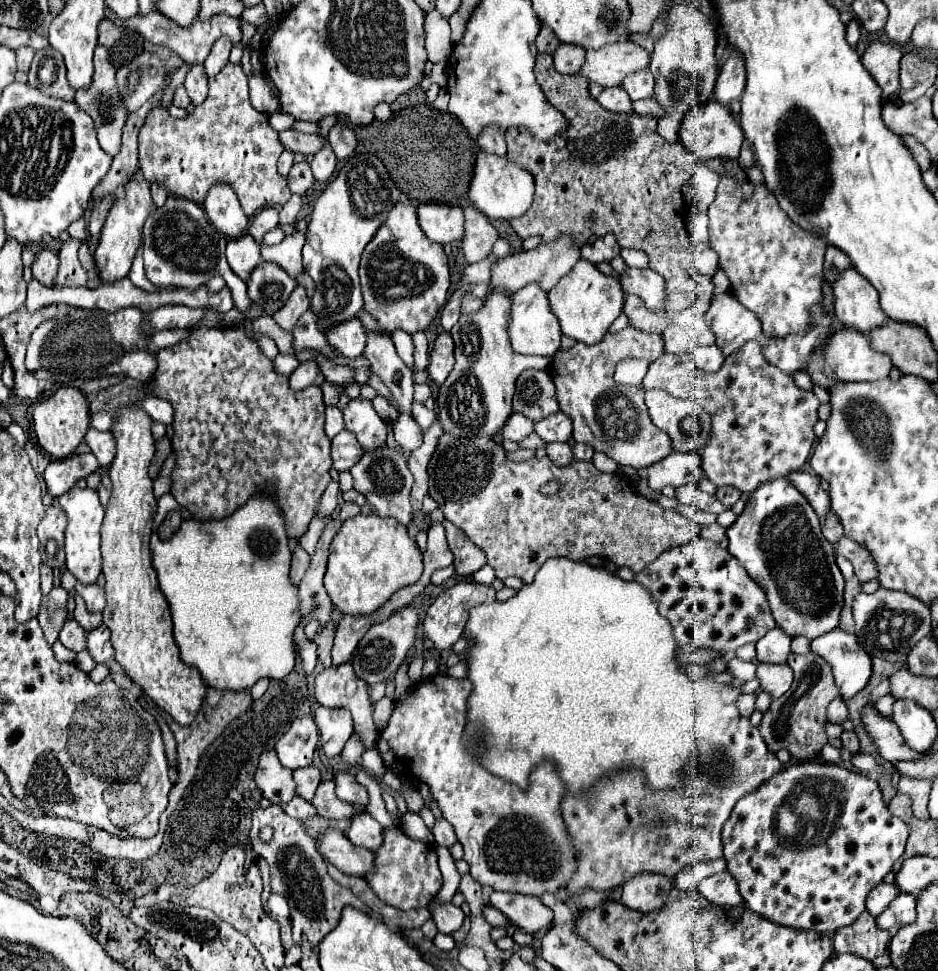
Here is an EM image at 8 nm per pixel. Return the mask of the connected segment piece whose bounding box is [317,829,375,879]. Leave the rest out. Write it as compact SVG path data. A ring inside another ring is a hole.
M327 829L317 839L321 855L339 871L365 879L375 869L375 855L363 847L355 847L339 829Z

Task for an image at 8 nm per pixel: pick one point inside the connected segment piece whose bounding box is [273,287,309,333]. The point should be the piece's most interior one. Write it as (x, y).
(287, 317)

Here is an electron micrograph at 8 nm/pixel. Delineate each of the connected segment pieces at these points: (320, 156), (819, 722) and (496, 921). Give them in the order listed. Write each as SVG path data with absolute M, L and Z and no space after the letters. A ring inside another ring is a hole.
M329 143L323 147L323 151L319 151L313 161L311 161L311 171L313 171L313 177L319 181L319 183L327 183L333 173L337 169L337 159L329 147Z
M791 653L787 663L791 663L793 669L793 677L795 677L793 685L785 695L771 701L771 707L763 715L759 731L769 751L777 753L779 749L787 749L797 761L815 761L821 759L821 749L823 745L827 745L827 733L825 733L825 727L829 723L827 707L839 695L839 689L835 687L831 667L827 667L827 663L819 659L819 655Z
M487 905L483 911L485 911L485 919L487 919L493 927L503 927L503 929L509 929L509 927L511 927L511 921L505 919L505 917L503 917L499 911L495 911L493 907Z

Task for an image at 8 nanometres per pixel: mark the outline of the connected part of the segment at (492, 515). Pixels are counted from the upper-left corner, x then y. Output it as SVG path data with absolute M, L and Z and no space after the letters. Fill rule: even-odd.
M445 433L439 439L439 447L429 463L429 495L439 503L447 521L465 531L465 535L469 535L471 541L485 551L487 563L497 571L499 579L519 577L525 583L533 581L535 573L549 557L583 561L599 555L607 557L617 567L629 567L639 573L667 547L689 543L701 531L699 523L679 511L667 511L657 501L643 497L617 473L601 473L589 461L557 467L549 461L549 457L513 463L507 459L505 449L493 439L459 439ZM549 481L559 483L555 495L541 493L541 487Z

